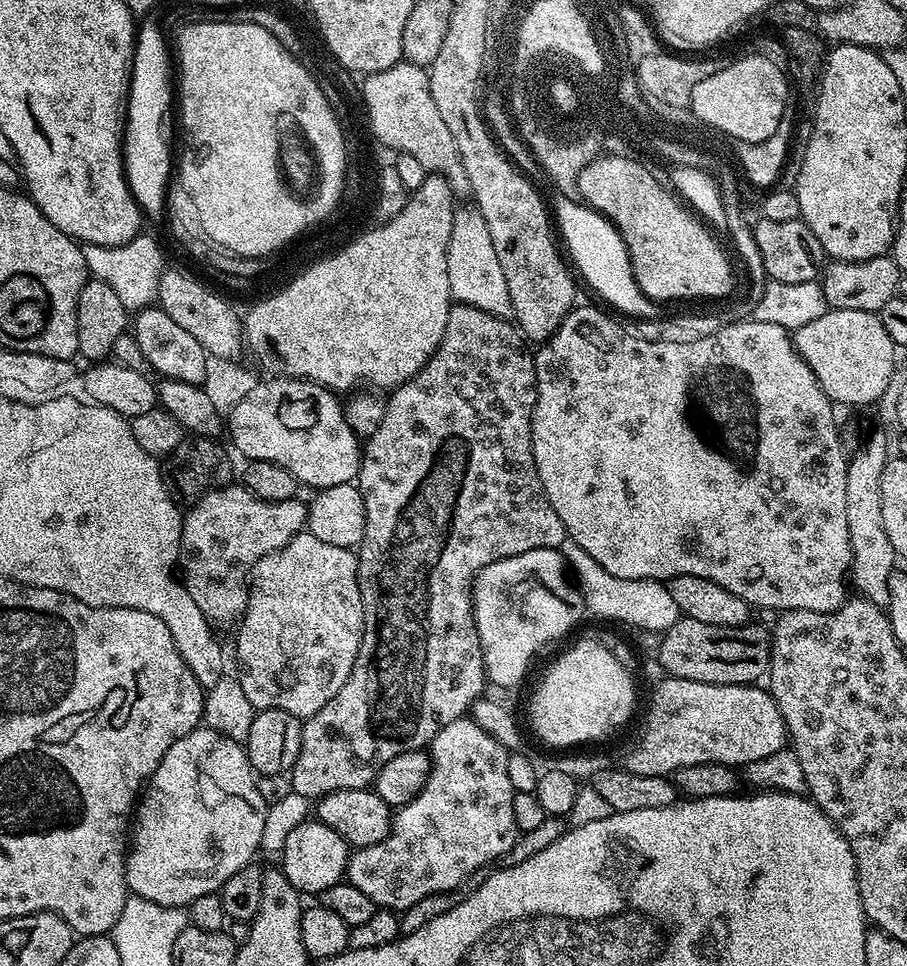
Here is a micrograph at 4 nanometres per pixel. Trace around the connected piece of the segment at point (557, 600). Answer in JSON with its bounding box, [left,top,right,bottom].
[472,550,585,688]

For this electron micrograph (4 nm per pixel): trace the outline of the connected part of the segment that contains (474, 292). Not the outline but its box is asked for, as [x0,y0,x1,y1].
[447,209,512,319]

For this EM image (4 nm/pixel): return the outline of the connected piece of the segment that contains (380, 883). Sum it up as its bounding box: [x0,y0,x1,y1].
[347,718,518,910]

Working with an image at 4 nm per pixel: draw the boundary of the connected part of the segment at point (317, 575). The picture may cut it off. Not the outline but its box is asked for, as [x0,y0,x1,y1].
[236,530,364,718]

